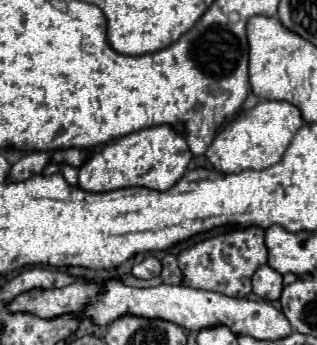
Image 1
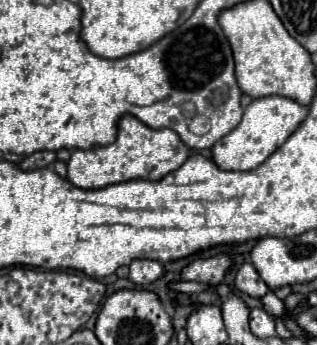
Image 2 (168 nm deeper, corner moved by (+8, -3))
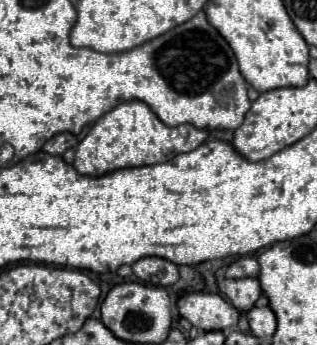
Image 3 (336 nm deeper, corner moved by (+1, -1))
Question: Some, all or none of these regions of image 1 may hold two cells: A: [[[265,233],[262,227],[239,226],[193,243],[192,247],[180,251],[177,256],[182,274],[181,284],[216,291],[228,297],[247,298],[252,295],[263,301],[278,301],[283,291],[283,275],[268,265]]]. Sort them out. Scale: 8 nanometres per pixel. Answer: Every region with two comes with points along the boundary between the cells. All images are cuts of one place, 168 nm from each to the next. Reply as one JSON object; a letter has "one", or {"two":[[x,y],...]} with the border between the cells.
{"A":{"two":[[267,264],[262,264],[251,276],[251,294]]}}

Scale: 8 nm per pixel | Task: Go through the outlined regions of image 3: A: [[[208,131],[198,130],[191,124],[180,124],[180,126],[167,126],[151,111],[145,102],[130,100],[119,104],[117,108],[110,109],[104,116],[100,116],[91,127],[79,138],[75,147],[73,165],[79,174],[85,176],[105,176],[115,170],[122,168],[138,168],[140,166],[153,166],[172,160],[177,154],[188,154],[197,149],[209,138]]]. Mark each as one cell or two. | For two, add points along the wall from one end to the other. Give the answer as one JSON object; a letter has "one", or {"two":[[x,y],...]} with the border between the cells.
{"A":"one"}

